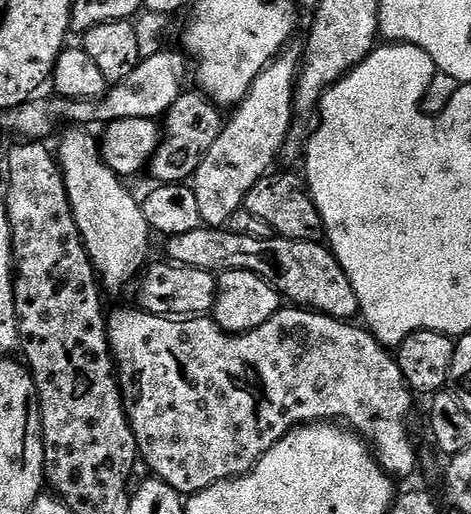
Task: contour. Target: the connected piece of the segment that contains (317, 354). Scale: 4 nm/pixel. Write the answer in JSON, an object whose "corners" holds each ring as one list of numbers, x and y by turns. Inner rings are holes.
{"corners":[[297,305,282,306,263,325,245,331,242,335,231,335,222,330,209,317,190,317,178,319,168,315,150,315,140,309,134,311,117,311,108,316,107,332,109,334,109,349,113,353,113,362,117,368,117,382,121,385,121,400,125,403,125,415,133,430,137,442,137,454,140,462,150,467,156,478,163,480,171,489,175,489,183,497,196,495,211,485,221,483,225,479,235,479,239,475,248,475,253,467,280,441,288,431,307,423,322,421,340,421,346,428,352,429,365,440,375,452,377,464,390,477,409,475,417,467,417,447,413,444,413,435,409,432,409,418,413,415,414,392,409,390,407,381,399,369,394,352,382,346,371,332,364,326,353,321,333,319,312,309,302,309]]}

